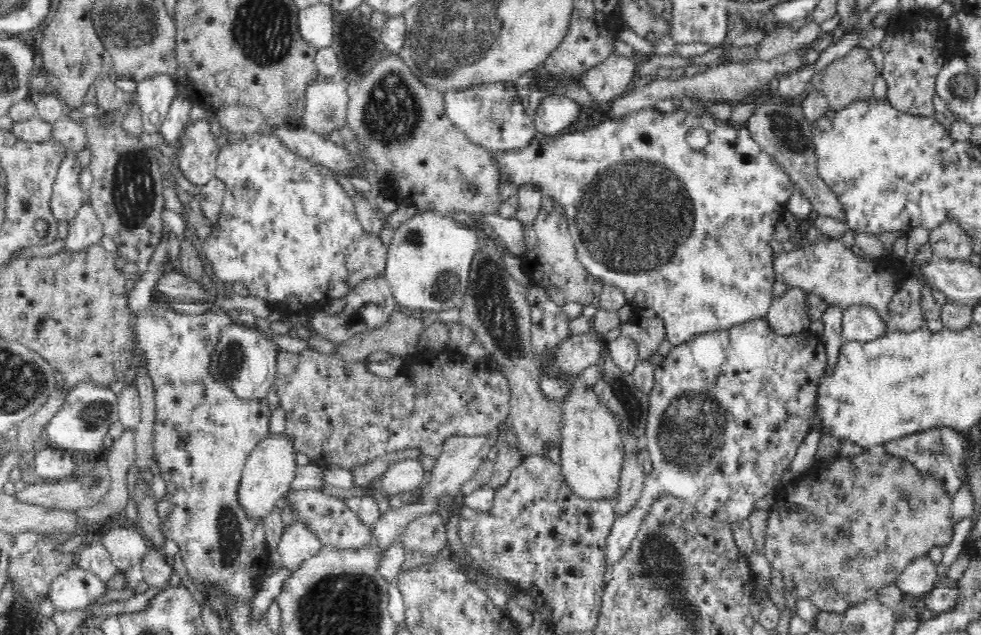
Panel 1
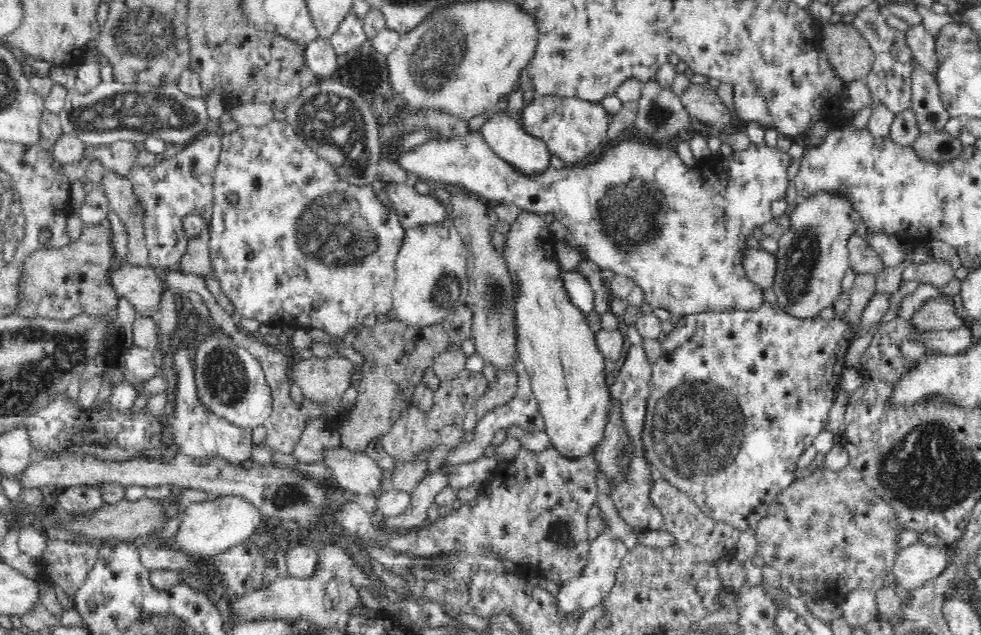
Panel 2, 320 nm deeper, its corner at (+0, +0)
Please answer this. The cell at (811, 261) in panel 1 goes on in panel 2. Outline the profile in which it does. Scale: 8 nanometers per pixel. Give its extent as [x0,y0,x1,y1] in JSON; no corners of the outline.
[742,249,778,288]

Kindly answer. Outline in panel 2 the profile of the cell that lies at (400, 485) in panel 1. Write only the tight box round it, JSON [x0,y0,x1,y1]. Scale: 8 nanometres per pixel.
[323,448,384,496]

